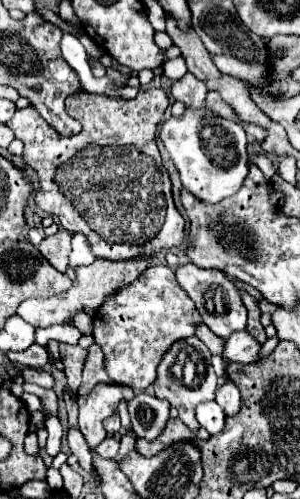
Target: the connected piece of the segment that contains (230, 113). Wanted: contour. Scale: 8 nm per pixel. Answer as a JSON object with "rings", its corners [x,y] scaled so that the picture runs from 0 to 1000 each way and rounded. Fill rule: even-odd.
{"rings":[[[693,184],[687,192],[687,208],[680,208],[693,220],[720,224],[733,236],[760,236],[760,240],[793,240],[780,220],[767,220],[767,212],[753,212],[753,204],[740,204],[740,196],[727,196],[727,188],[713,184]]]}

